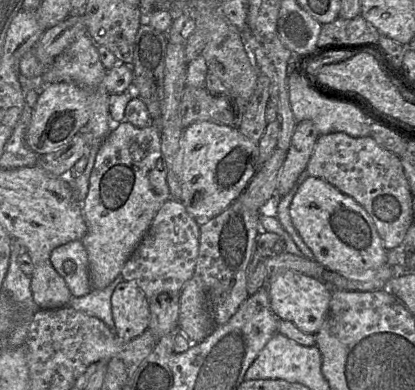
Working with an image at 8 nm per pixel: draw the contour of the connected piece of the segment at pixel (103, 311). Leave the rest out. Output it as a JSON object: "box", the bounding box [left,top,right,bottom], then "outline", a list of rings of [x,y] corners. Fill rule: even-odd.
{"box":[68,274,124,332],"outline":[[[119,274],[104,289],[93,289],[89,294],[82,297],[72,296],[68,305],[78,311],[99,318],[114,332],[115,323],[111,309],[111,297],[116,286],[122,281],[124,281],[124,278]]]}

